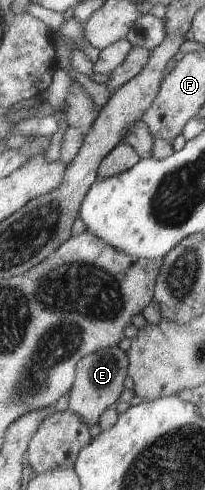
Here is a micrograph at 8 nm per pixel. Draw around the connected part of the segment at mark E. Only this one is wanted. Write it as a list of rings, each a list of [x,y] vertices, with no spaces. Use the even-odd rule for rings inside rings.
[[[111,347],[102,351],[97,351],[81,359],[77,365],[77,378],[74,387],[69,393],[68,411],[81,415],[82,419],[92,427],[98,423],[98,419],[104,415],[106,409],[116,408],[122,391],[124,391],[124,381],[129,375],[129,355],[127,351],[122,351],[120,347]]]

